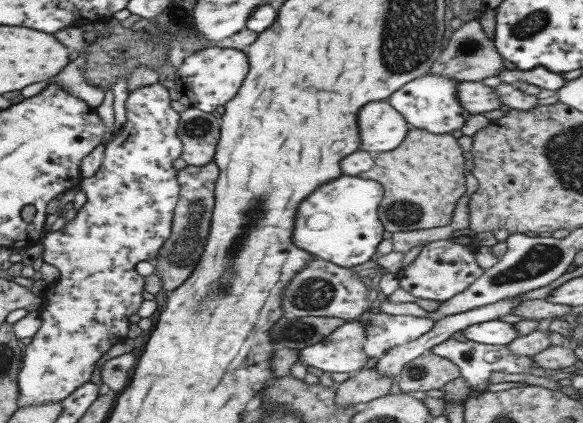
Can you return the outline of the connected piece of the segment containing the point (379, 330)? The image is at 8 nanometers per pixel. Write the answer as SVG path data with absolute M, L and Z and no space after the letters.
M382 312L370 314L367 320L358 321L364 339L365 356L370 357L365 367L372 367L389 349L414 341L433 325L428 317L388 315Z

